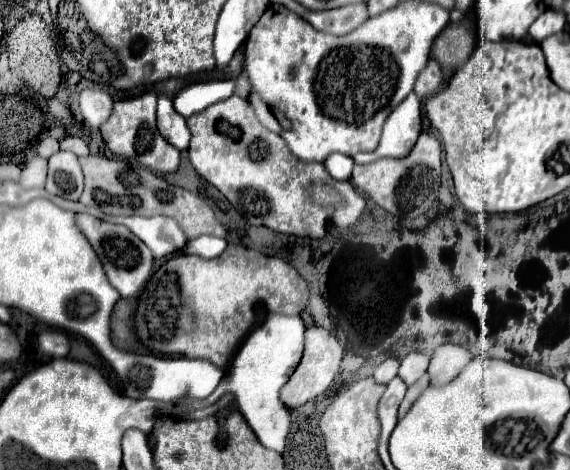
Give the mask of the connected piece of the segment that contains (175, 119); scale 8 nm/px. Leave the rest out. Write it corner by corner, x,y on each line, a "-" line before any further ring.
168,96
158,98
158,130
178,150
186,150
190,142
190,130
186,118
180,116

